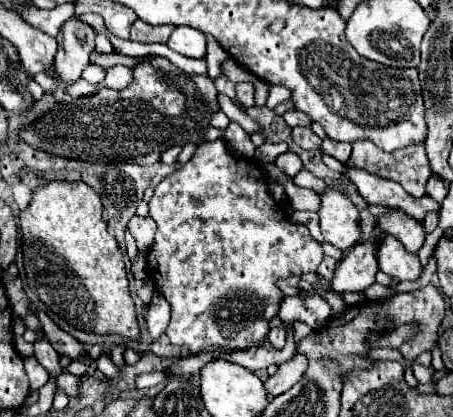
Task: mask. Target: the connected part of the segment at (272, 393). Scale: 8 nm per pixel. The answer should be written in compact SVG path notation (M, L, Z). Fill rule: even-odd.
M297 353L293 359L281 364L277 372L264 383L269 399L289 390L301 379L305 369L307 369L307 357L303 353Z

